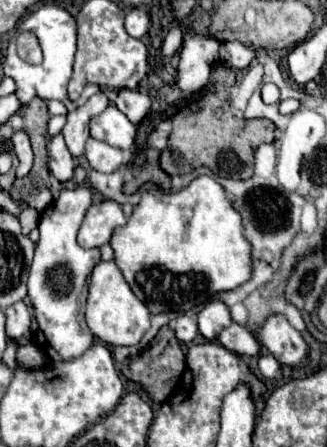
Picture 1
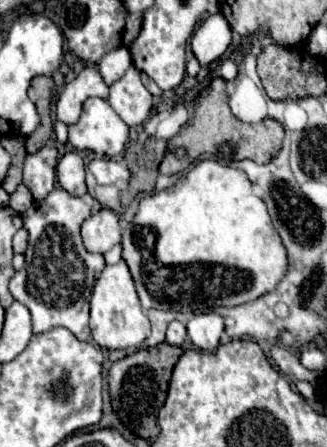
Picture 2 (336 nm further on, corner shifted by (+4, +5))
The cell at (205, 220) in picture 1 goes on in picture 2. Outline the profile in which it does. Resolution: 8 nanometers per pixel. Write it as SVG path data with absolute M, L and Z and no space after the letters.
M202 160L186 176L182 176L172 188L144 196L140 200L140 206L138 206L134 220L128 224L128 228L122 234L122 258L130 268L130 274L134 278L134 284L136 284L136 290L138 290L138 296L140 296L144 310L156 308L156 310L174 310L174 312L206 312L206 310L212 310L212 308L218 308L218 306L238 306L238 304L256 300L258 296L274 290L274 286L286 274L286 268L288 268L286 250L284 250L280 238L276 236L276 232L272 228L266 204L258 196L252 194L250 180L246 178L244 172L240 172L232 166L234 161L225 162L227 166L222 166L220 162L214 162L214 160Z

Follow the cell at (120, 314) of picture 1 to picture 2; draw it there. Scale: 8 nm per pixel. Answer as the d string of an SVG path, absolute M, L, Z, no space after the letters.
M124 260L112 266L108 264L94 284L94 290L90 296L90 330L92 330L92 338L96 340L96 344L108 350L138 346L150 334L148 316L140 306L132 276Z

